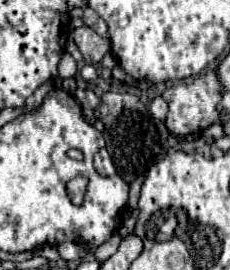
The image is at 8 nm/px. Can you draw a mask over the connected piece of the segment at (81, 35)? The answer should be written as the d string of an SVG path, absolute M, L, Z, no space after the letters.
M86 25L74 29L72 37L74 37L74 43L78 45L84 61L90 63L90 65L98 65L102 61L102 57L110 51L110 43Z

